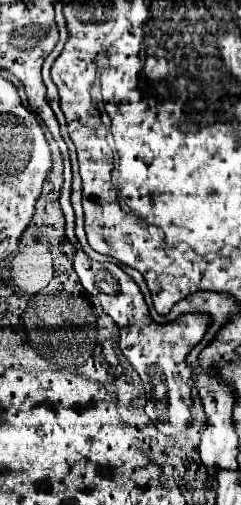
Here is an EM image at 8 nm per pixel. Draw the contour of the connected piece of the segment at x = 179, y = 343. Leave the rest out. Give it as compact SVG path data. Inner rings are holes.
M70 195L60 197L60 205L66 217L66 237L72 245L76 245L76 257L74 257L74 271L80 277L80 283L84 289L94 295L102 309L116 321L120 331L120 349L124 357L130 361L130 365L138 371L146 391L148 391L148 403L146 403L146 415L150 421L158 427L162 435L174 437L178 433L184 433L192 427L192 397L190 397L190 377L192 367L188 363L188 353L202 341L204 333L210 327L208 315L180 315L176 321L158 325L152 321L148 307L144 303L144 297L138 289L138 285L114 263L100 263L90 259L76 235L74 235L74 209L70 207Z

